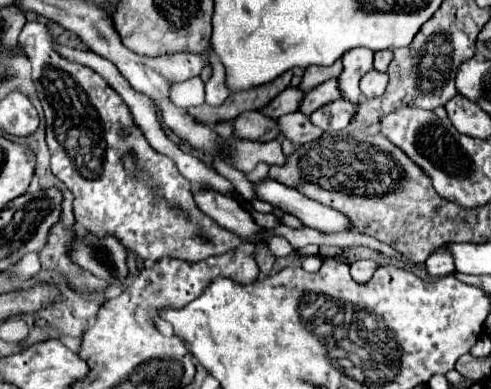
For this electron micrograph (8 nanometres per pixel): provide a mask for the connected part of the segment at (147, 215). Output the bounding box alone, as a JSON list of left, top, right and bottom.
[20,21,400,263]

